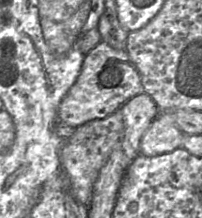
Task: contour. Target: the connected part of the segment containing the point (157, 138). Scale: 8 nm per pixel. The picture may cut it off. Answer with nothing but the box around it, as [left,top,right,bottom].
[140,112,185,157]

